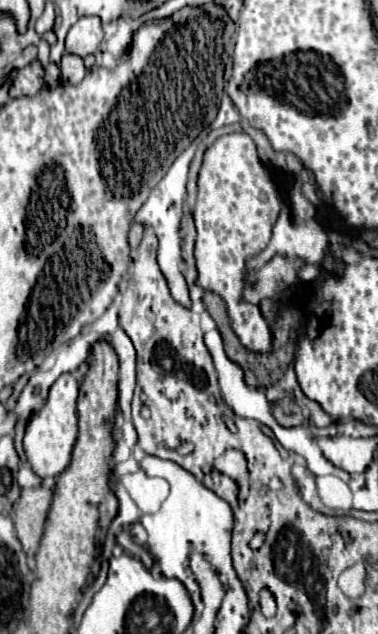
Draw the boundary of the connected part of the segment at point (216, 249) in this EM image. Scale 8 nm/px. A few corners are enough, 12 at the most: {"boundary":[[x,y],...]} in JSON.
{"boundary":[[255,143],[205,151],[193,211],[197,285],[225,299],[245,349],[273,331],[243,301],[247,259],[281,209]]}

